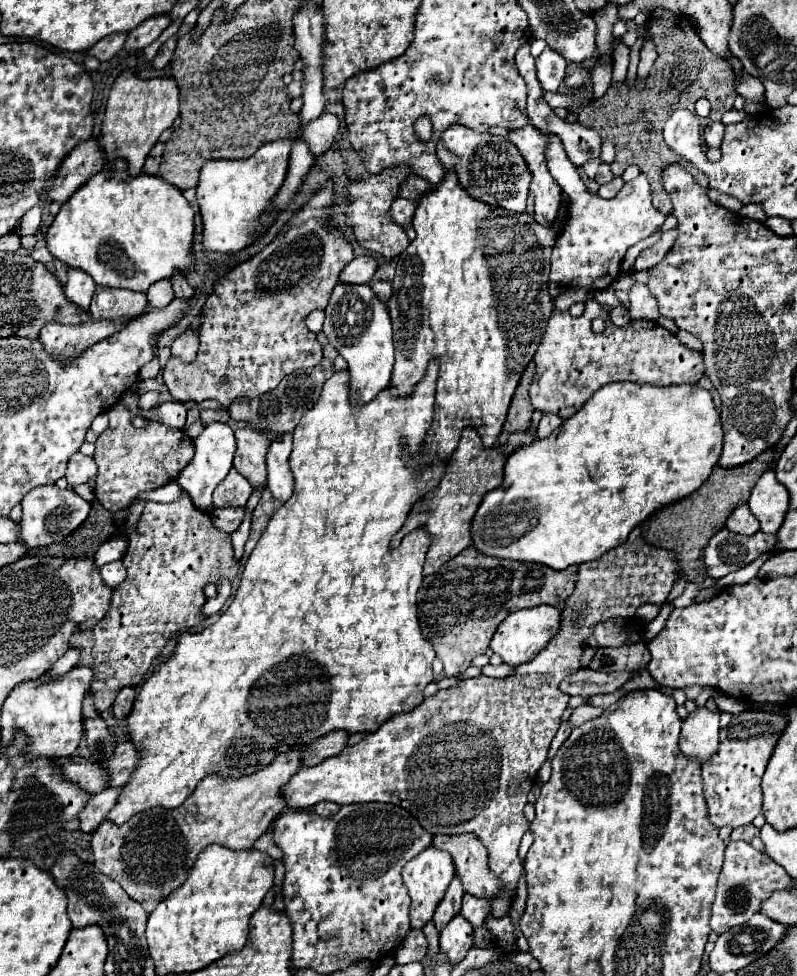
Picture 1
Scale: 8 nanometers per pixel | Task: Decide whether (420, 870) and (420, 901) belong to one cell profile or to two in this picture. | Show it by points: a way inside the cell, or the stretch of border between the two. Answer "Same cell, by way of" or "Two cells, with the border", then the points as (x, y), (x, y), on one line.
Same cell, by way of (416, 875)

